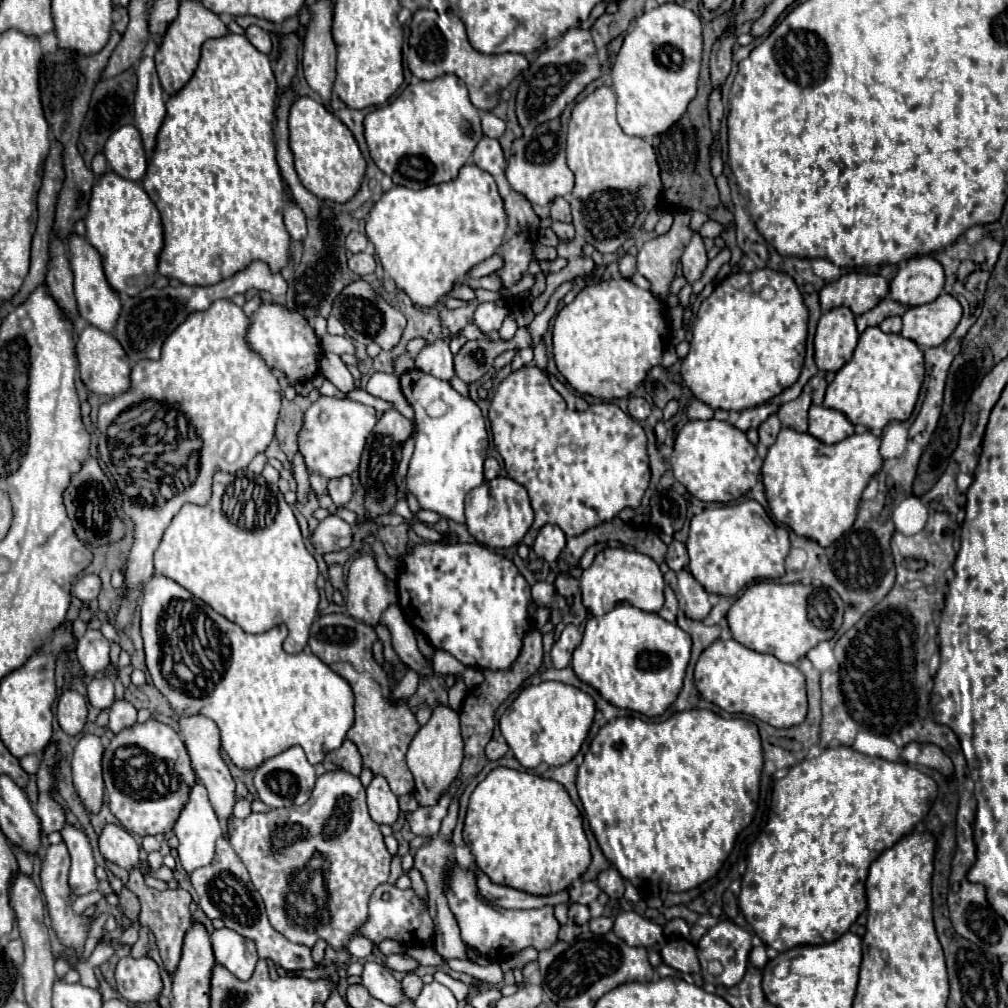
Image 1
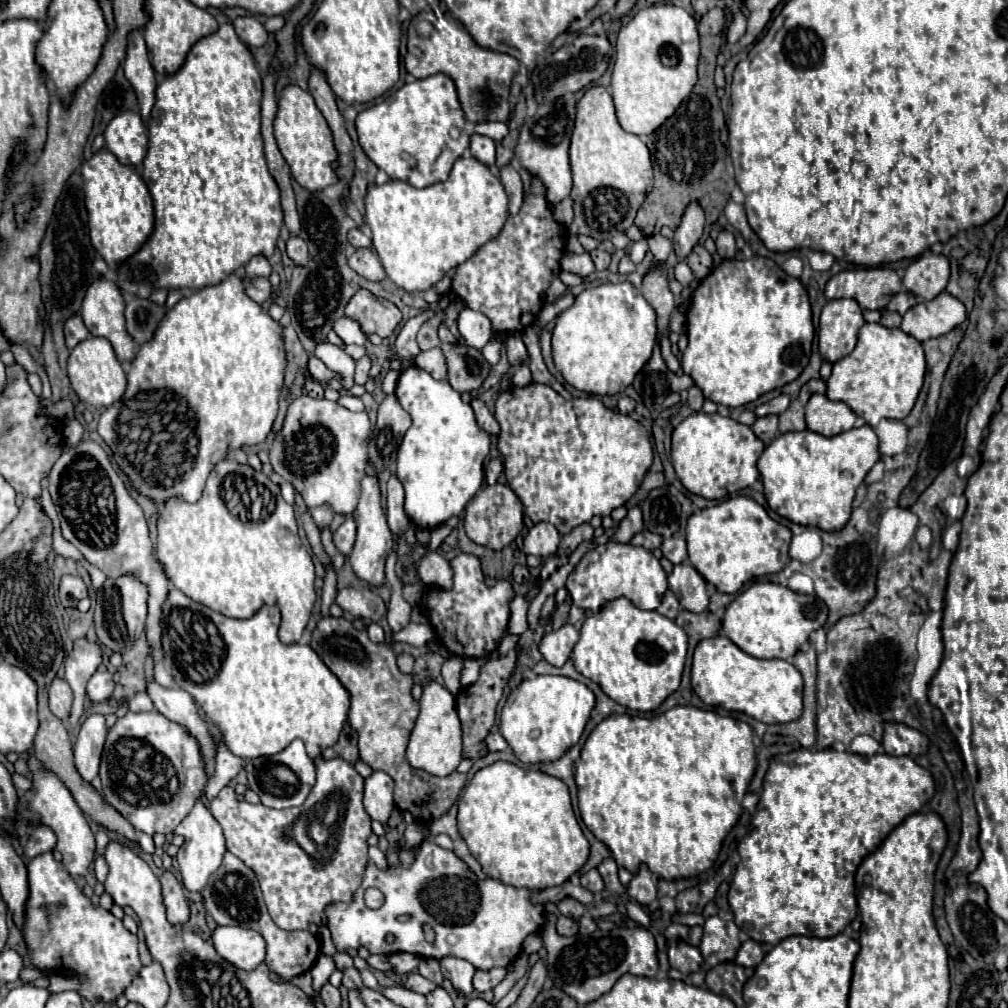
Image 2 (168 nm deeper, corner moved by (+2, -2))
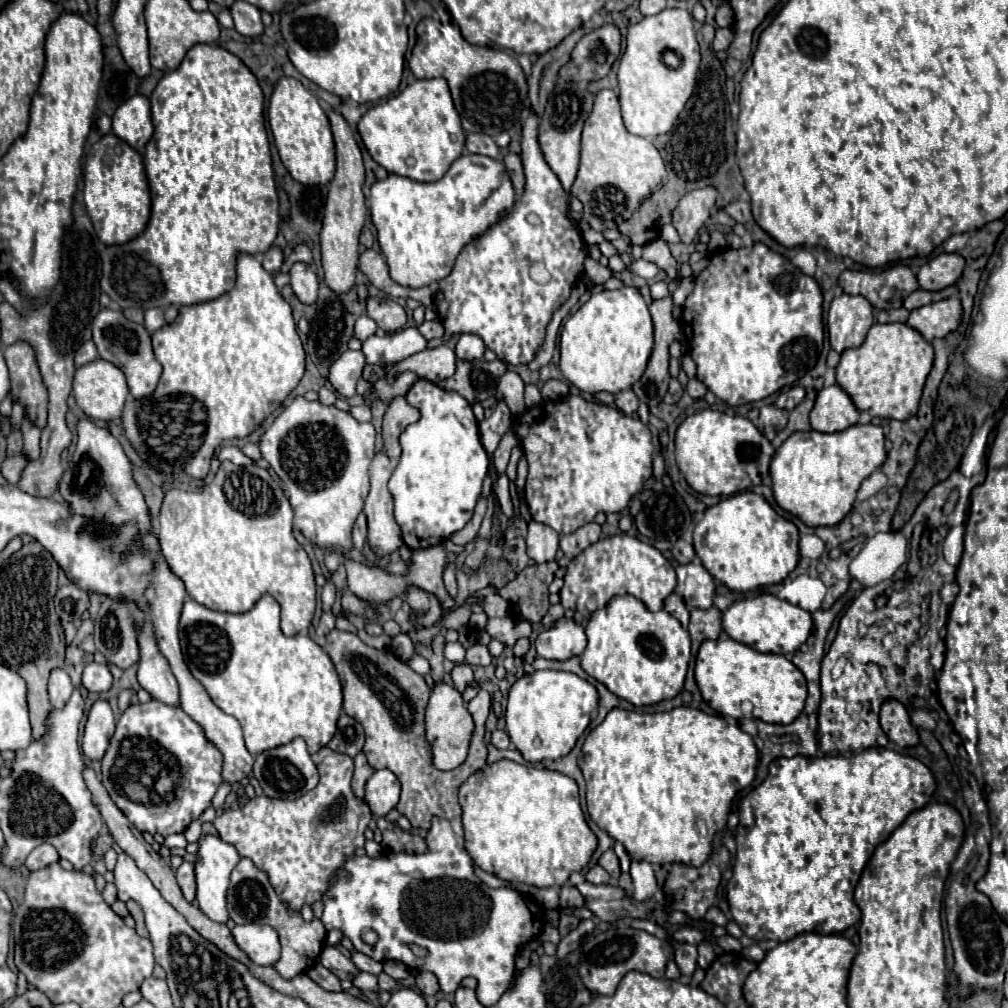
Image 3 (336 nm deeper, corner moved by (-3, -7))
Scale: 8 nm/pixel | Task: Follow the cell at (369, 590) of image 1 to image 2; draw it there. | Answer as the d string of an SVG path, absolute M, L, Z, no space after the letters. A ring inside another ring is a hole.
M365 477L361 481L357 519L363 519L363 527L357 527L357 539L355 539L355 547L349 555L349 563L353 567L353 573L361 581L367 581L373 587L381 587L381 585L385 585L385 559L391 553L393 537L391 537L391 531L387 527L387 517L381 509L381 493L379 493L377 477Z

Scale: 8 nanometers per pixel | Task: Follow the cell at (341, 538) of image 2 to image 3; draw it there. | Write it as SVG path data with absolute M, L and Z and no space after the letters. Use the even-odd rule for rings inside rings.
M362 512L362 514L358 516L356 526L354 526L354 532L352 532L354 546L356 546L356 548L362 548L364 542L366 542L366 536L368 536L368 532L366 532L366 516L364 516L364 512Z

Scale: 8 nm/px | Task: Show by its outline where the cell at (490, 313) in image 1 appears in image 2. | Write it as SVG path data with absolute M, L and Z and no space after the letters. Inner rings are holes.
M465 307L461 313L459 313L459 333L461 337L465 339L465 343L469 347L475 347L475 349L483 349L483 345L491 339L493 335L493 327L491 327L491 321L479 313L479 311L471 311L469 307Z

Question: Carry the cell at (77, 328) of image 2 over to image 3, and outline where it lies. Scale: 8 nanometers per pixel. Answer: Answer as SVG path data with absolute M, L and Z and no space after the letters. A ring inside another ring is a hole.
M90 340L90 342L84 342L84 344L80 346L80 350L76 352L76 368L84 366L84 364L96 360L96 358L98 358L98 352L96 352L94 342L92 342L92 340Z

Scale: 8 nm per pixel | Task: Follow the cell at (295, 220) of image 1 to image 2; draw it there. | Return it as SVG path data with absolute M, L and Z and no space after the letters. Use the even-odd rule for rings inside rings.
M289 237L287 239L287 255L297 265L305 265L307 263L307 243L301 237Z

